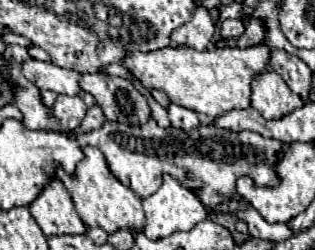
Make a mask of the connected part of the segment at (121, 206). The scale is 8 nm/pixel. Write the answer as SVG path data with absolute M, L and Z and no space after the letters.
M86 147L84 159L76 165L74 173L66 173L64 169L56 167L58 179L68 189L76 211L80 219L88 227L102 227L106 233L114 233L116 229L130 229L130 231L142 231L144 227L144 211L140 197L126 185L122 185L110 171L104 155L96 147Z

